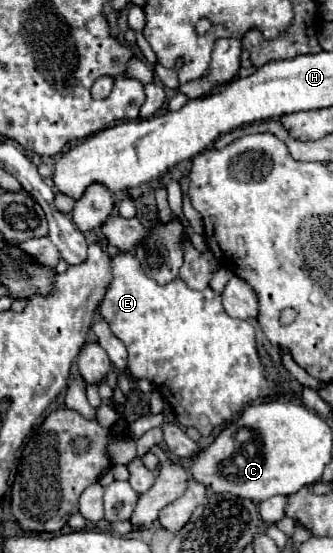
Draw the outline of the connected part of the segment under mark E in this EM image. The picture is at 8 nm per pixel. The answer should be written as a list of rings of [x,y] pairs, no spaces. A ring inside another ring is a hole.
[[[119,253],[111,261],[113,283],[99,307],[111,333],[127,347],[129,373],[135,379],[149,379],[155,383],[163,399],[169,401],[175,419],[183,427],[195,427],[203,437],[211,435],[215,427],[235,419],[251,401],[271,393],[271,381],[265,377],[261,357],[255,345],[255,329],[249,321],[233,319],[221,305],[221,295],[213,289],[195,291],[181,279],[167,285],[157,285],[145,277],[133,253]]]

